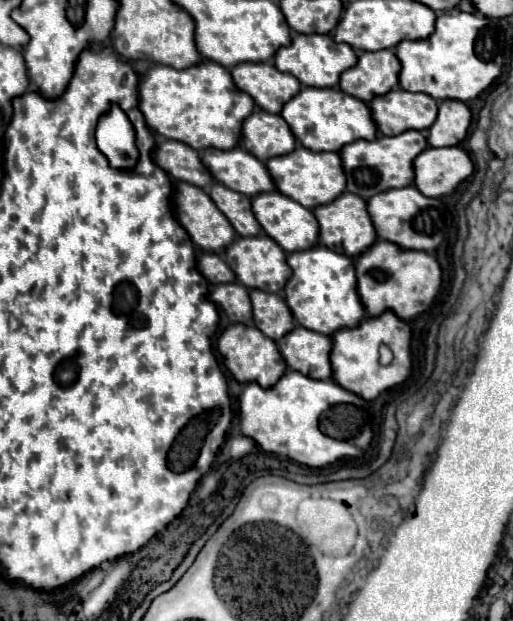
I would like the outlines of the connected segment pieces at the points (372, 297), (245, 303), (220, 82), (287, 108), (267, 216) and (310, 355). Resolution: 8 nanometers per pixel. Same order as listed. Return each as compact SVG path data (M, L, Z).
M375 241L371 249L355 259L357 293L367 315L377 317L383 311L393 311L399 319L409 321L423 313L435 299L441 287L441 267L435 257L425 251L403 251L387 241Z
M241 283L215 285L209 293L209 299L219 305L233 323L251 323L251 299L247 287Z
M203 59L201 63L187 67L187 69L173 69L167 65L155 65L151 67L145 77L139 83L139 109L147 121L147 125L157 133L163 135L165 139L175 139L181 143L187 143L193 149L233 149L239 143L239 133L241 133L241 123L245 117L251 115L255 109L253 99L239 91L235 83L231 81L231 75L225 67L219 63L213 63L209 59Z
M303 87L299 95L283 105L281 117L291 127L295 139L311 151L341 151L343 145L357 139L375 139L377 127L371 119L367 103L339 91L339 89L315 89Z
M269 191L269 193L259 193L251 199L251 209L263 231L287 253L301 251L301 249L311 249L317 245L319 237L319 223L313 215L311 209L299 205L297 201L285 197L279 191Z
M295 327L283 339L277 341L277 347L285 359L285 363L311 377L311 379L329 379L331 377L331 339L317 331Z

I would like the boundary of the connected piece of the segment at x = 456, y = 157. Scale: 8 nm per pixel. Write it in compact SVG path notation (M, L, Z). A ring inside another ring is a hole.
M427 147L413 161L413 185L427 197L441 197L451 193L461 181L473 173L473 163L461 147Z

